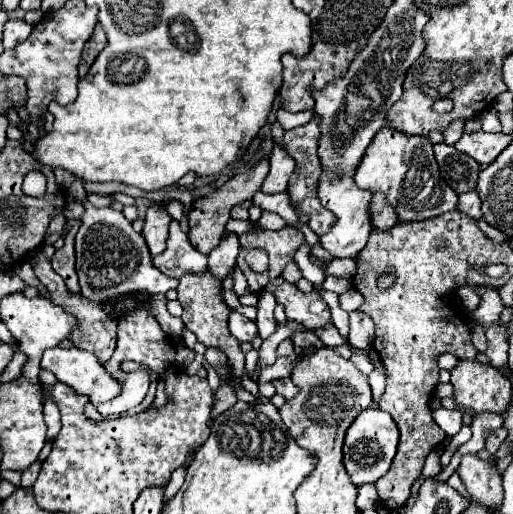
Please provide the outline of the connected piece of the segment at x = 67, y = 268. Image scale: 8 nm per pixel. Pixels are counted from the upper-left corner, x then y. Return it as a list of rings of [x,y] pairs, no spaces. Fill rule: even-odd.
[[[80,223],[76,227],[72,227],[66,235],[66,243],[62,249],[58,249],[52,257],[52,269],[64,279],[64,283],[68,285],[70,293],[78,293],[78,277],[76,277],[76,269],[74,269],[74,237],[78,231]]]

